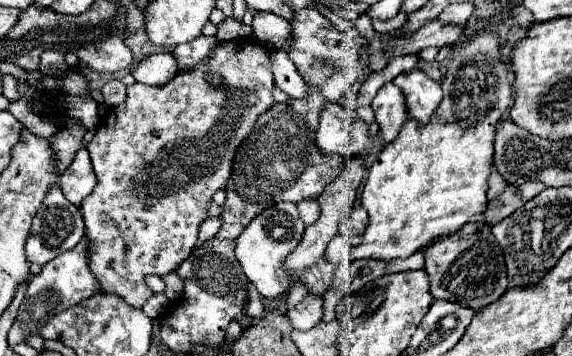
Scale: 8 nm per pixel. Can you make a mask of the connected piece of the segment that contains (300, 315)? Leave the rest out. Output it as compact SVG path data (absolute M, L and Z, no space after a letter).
M307 295L297 307L287 311L287 317L291 319L293 329L299 329L299 331L307 331L315 327L321 321L321 315L323 315L323 299L315 295Z

